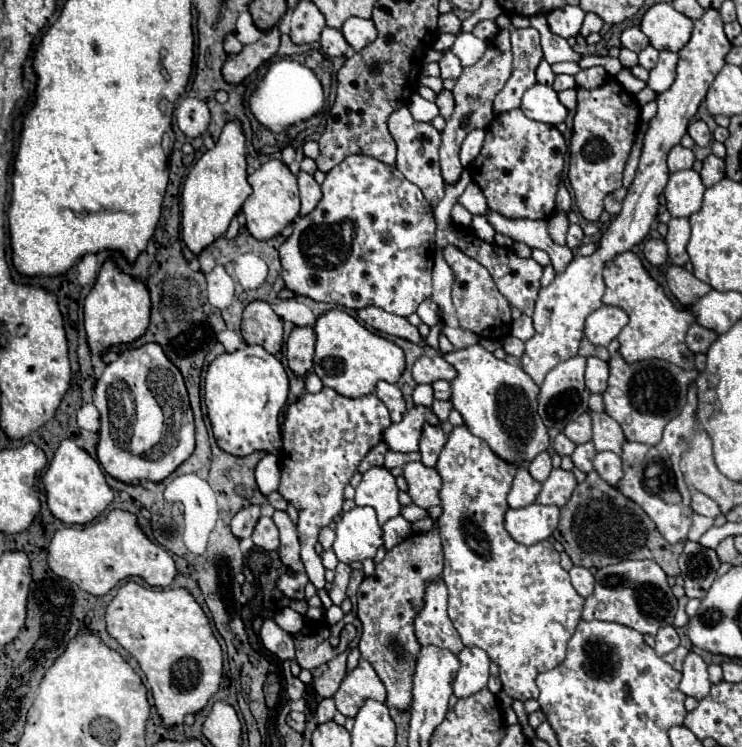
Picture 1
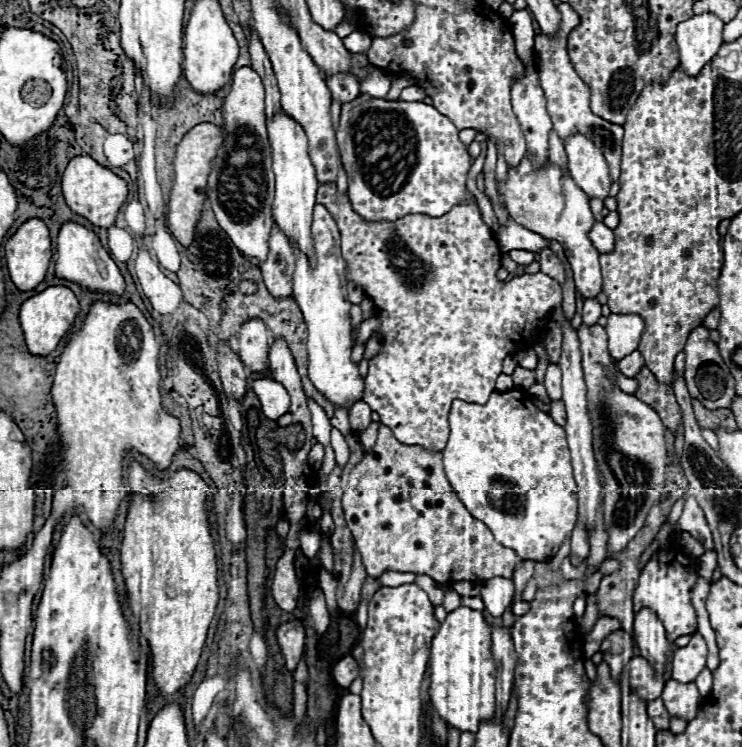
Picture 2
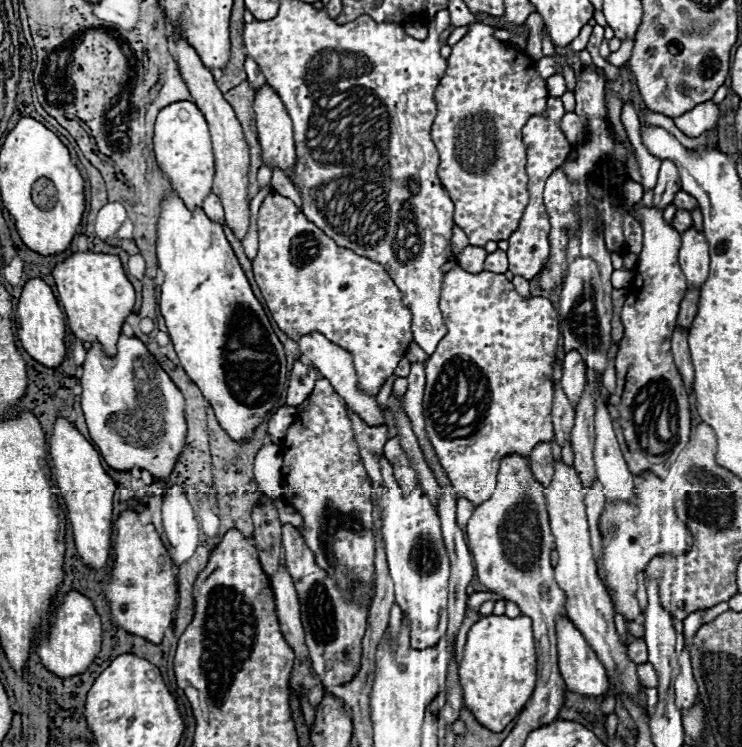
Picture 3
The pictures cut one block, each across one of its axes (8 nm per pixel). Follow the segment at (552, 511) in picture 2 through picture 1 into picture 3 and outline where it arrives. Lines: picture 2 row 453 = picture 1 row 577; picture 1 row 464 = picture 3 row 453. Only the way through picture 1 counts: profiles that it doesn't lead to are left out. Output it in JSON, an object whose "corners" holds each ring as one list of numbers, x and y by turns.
{"corners":[[451,253,448,261,453,262,454,267,450,272,444,274,444,282,442,282,442,296,440,296,440,310,444,314,444,322,448,326,448,334,438,342,436,352,426,360,426,392,424,392,424,422,426,422,426,434,438,454,438,460,454,488,454,492,462,498,468,498,474,506,480,506,482,502,486,502,490,498,490,494,494,492,496,486,496,476,498,476,498,464,504,456,510,454,520,454,520,452,532,452,532,448,538,442,550,442,554,438,554,430,552,430,552,394,554,394,554,378,552,378,552,364,554,364,554,354,558,348,558,338,560,338,560,328,558,328,558,314,554,310,554,306,550,304,550,300,546,298,530,298,524,300,512,286,512,282,506,280,504,274,494,274,494,272,478,272,478,274,470,274,466,270,462,270,456,262,456,256]]}

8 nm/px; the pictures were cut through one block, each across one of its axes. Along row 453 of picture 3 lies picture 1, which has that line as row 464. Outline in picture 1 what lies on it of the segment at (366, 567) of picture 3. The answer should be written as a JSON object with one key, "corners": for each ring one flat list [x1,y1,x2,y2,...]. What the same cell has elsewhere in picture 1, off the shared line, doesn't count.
{"corners":[[322,388,318,394,304,394,300,400,290,404,286,420,282,424,282,480,278,492,282,498,298,510,298,538,302,544,302,562,308,578,316,586,322,600,322,608,330,608,332,600,326,592,324,566,314,546,318,532,328,526,340,512,344,502,344,486,348,485,356,472,360,460,368,450,380,442,382,430,388,428,388,408,378,400,376,394,360,398,346,398,332,388]]}

